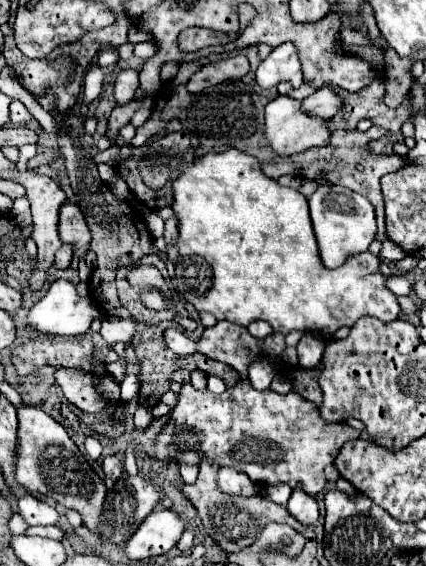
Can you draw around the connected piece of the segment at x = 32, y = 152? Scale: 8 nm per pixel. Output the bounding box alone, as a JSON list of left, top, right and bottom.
[17,144,36,172]

